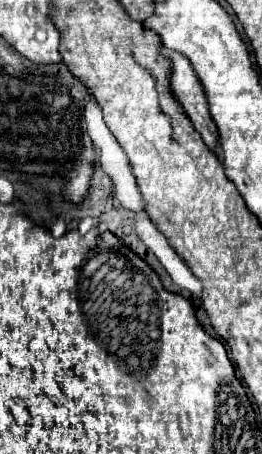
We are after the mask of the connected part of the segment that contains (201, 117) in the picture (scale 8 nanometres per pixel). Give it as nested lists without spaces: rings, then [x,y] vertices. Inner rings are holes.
[[[164,48],[162,54],[172,60],[172,92],[174,92],[174,96],[178,98],[178,102],[186,110],[188,118],[192,120],[194,128],[202,136],[204,144],[212,152],[218,154],[218,146],[220,146],[218,128],[210,116],[206,92],[204,92],[204,88],[196,76],[190,60],[176,50]]]

